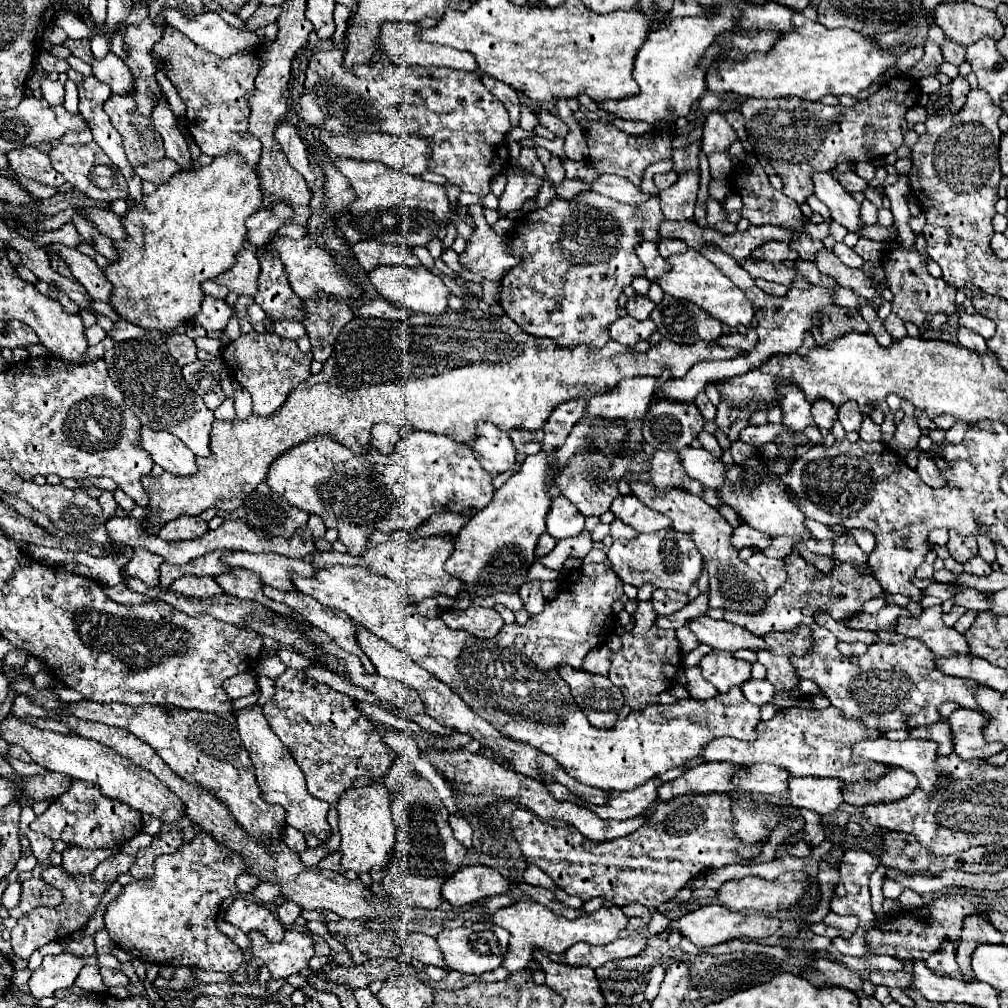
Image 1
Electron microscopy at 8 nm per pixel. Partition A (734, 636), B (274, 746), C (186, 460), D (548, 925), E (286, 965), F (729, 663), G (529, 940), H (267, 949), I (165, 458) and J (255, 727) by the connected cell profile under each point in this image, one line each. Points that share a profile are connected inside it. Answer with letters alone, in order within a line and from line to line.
A
B J
C I
D G
E H
F

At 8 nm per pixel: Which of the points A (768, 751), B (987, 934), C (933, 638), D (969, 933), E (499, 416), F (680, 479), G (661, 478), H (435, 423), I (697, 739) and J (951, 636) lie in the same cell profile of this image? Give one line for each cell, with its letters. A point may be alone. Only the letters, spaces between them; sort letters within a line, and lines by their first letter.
A
B D
C J
E H
F G
I

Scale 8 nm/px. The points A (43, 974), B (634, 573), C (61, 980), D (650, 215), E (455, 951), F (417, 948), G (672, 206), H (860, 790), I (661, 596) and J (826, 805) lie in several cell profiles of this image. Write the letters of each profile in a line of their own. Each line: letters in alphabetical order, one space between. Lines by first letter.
A C
B
D
E
F
G
H
I
J

